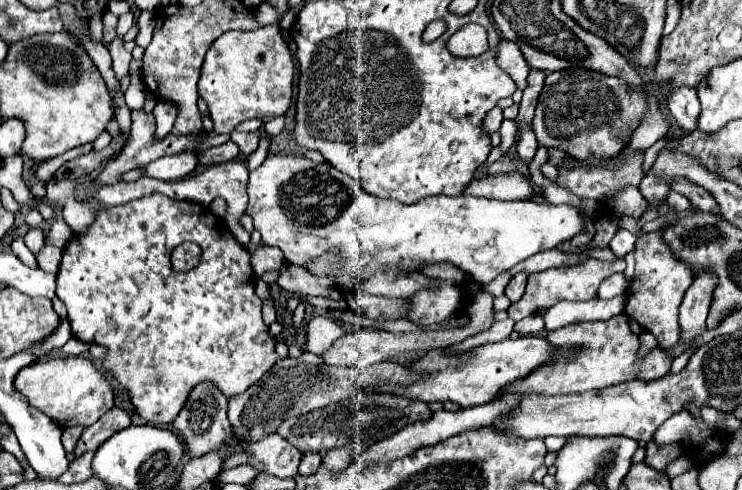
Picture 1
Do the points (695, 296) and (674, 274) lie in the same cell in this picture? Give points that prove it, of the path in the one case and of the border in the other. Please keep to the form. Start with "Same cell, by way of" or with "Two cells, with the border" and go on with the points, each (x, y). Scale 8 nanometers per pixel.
Two cells, with the border (679, 342), (681, 339), (679, 308), (687, 291), (687, 286), (693, 283), (695, 274)

